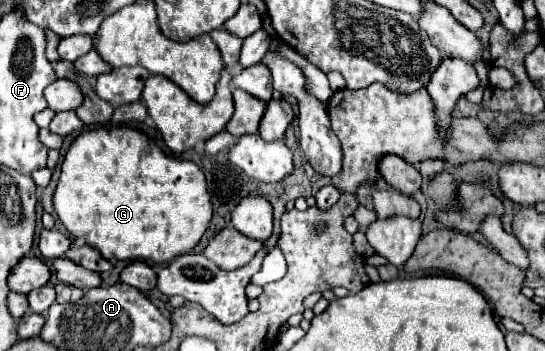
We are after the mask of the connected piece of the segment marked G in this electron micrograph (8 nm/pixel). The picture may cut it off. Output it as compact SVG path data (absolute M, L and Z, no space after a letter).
M97 126L75 138L61 164L53 206L69 234L83 238L103 258L151 260L157 264L191 252L205 234L213 214L205 176L197 164L167 156L159 146L149 142L147 134L129 126Z

